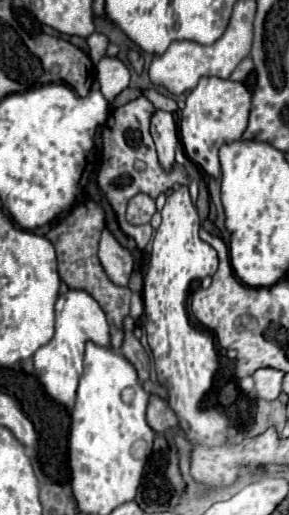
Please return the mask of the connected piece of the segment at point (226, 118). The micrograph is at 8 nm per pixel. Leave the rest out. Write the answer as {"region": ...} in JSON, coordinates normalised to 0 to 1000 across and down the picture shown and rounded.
{"region":[[[696,150],[689,165],[647,184],[640,212],[626,216],[626,278],[647,305],[723,344],[751,348],[758,328],[758,285],[779,278],[806,278],[834,270],[834,258],[855,247],[869,212],[869,181],[841,161],[813,161],[758,150]]]}

